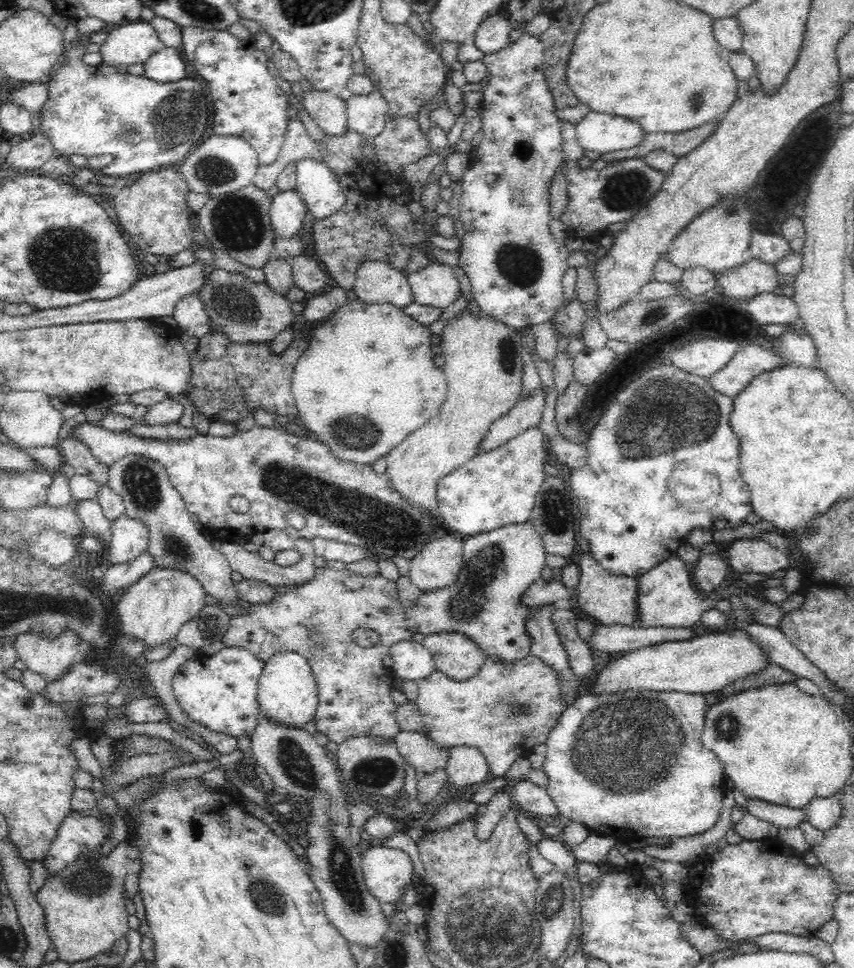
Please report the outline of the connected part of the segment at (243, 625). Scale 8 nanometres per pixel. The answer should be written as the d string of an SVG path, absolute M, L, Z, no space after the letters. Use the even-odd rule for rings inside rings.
M329 566L317 568L312 581L289 585L271 586L275 596L270 602L264 604L251 604L246 614L232 617L229 628L221 640L226 648L242 647L249 650L262 663L280 651L296 651L306 658L312 674L317 682L318 704L313 716L317 732L326 736L330 742L337 746L346 739L354 737L388 737L394 738L400 731L396 720L397 704L394 703L391 691L394 684L394 673L388 665L389 648L396 642L408 641L415 638L409 630L409 621L406 612L400 605L398 585L396 581L383 578L381 575L364 577L352 570L330 568ZM382 610L389 610L384 614ZM357 628L369 628L380 634L377 644L370 647L361 647L352 641L352 632Z

